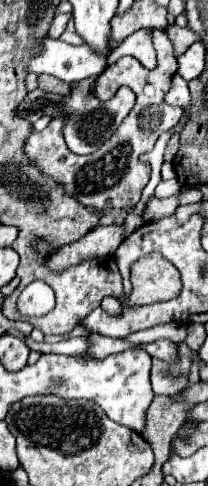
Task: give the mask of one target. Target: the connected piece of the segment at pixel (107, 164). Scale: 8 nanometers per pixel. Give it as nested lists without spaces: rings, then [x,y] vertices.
[[[154,30],[152,40],[154,40],[154,48],[158,52],[158,68],[156,70],[146,70],[136,58],[122,56],[116,64],[108,66],[98,76],[98,80],[94,84],[94,94],[98,100],[110,100],[122,84],[130,86],[136,94],[134,108],[130,110],[126,120],[118,126],[114,136],[98,148],[98,152],[94,152],[90,156],[78,156],[66,148],[66,142],[62,136],[64,116],[52,118],[50,124],[46,126],[46,130],[32,132],[26,142],[26,148],[24,148],[26,154],[32,160],[36,160],[46,174],[58,178],[64,184],[66,194],[74,196],[84,206],[92,206],[98,210],[106,210],[106,208],[120,210],[120,208],[136,206],[142,196],[144,186],[150,180],[150,162],[140,160],[140,156],[148,154],[154,148],[158,136],[162,132],[170,130],[172,126],[176,126],[184,114],[182,108],[164,104],[164,94],[170,90],[172,76],[178,70],[176,56],[172,52],[172,42],[170,42],[166,30]]]

